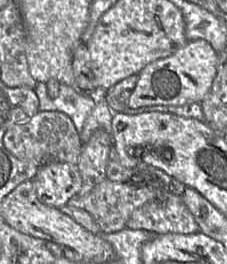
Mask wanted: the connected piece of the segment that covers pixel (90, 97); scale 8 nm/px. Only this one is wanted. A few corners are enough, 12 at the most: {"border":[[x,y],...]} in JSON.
{"border":[[47,83],[34,90],[40,111],[63,112],[79,133],[96,102],[96,94],[60,85],[53,99]]}

